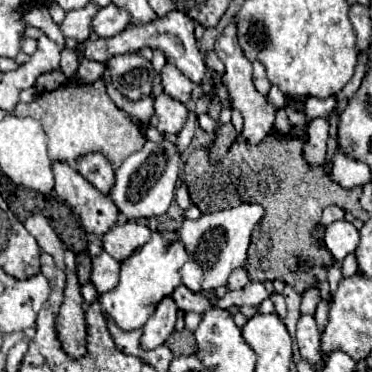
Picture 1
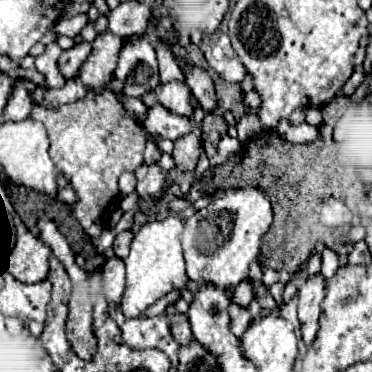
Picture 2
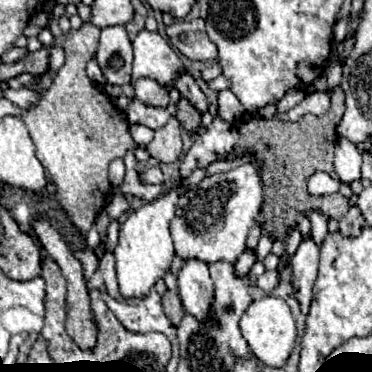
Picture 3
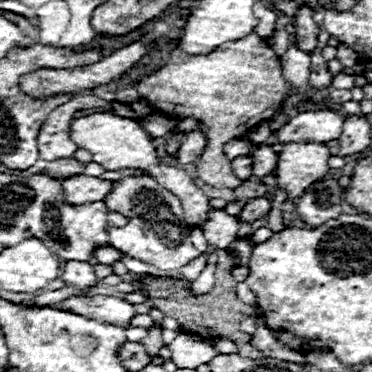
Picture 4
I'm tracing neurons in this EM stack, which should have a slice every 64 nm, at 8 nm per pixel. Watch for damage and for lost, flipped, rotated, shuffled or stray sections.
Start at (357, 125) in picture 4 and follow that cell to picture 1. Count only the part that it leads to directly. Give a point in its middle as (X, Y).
(111, 21)

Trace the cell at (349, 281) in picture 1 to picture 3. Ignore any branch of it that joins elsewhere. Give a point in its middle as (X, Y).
(359, 286)

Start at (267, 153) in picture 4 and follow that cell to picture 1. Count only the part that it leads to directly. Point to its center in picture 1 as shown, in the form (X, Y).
(176, 85)

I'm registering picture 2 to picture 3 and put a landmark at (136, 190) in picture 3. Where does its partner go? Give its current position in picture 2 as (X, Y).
(150, 202)

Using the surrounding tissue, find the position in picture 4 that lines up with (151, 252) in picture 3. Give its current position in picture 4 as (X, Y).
(111, 152)

